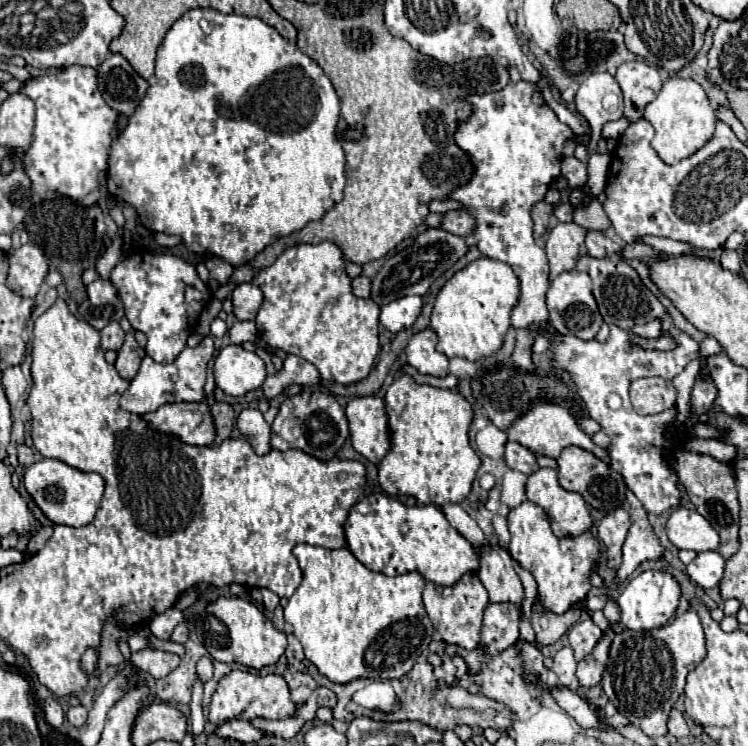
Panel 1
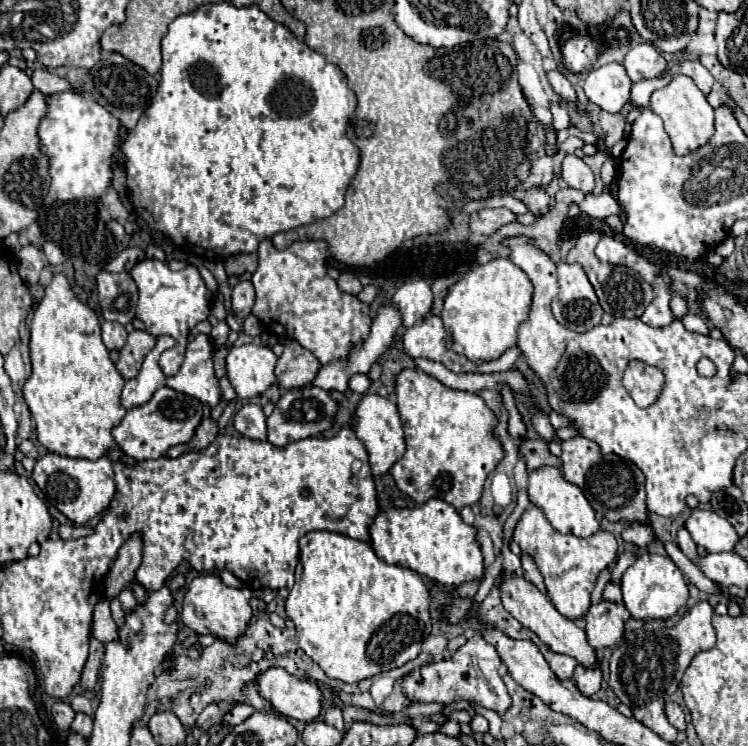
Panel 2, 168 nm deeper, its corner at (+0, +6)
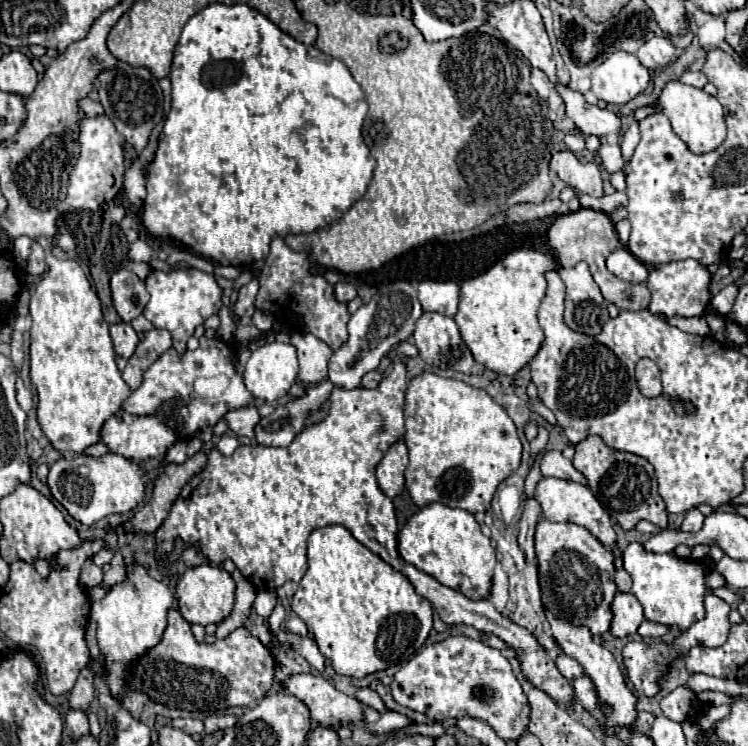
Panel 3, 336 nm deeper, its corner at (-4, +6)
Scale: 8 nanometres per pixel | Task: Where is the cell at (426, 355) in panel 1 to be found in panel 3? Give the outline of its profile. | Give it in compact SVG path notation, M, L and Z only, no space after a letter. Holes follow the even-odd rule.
M424 312L414 328L414 342L424 362L452 368L464 374L482 374L484 366L476 364L470 350L460 338L458 326L450 316L438 312Z

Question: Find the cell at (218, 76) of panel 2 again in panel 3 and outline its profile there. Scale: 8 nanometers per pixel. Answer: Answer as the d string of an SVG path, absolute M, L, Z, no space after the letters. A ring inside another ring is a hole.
M210 4L202 12L192 16L182 28L180 40L176 44L170 82L172 108L166 114L164 128L158 136L158 148L154 152L154 158L146 166L148 196L144 200L142 222L152 234L174 238L184 246L192 248L198 256L214 260L218 264L248 266L268 256L268 246L274 236L284 238L288 234L308 234L318 228L326 228L330 222L338 220L356 200L364 196L376 162L362 140L362 122L368 112L368 102L364 98L362 88L340 60L320 52L316 46L306 46L294 40L256 8L250 8L248 4Z

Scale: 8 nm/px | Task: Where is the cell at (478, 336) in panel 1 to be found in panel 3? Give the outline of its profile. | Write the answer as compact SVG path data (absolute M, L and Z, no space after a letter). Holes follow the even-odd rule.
M514 250L482 276L462 282L454 322L478 364L498 374L514 374L534 358L544 340L544 332L536 320L538 306L546 292L544 272L554 268L556 264L550 254Z

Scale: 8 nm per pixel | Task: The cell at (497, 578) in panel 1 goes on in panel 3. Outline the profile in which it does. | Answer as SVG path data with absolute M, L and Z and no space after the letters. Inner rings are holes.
M546 612L546 620L550 620L550 630L552 630L552 636L554 640L558 642L560 650L578 660L582 666L584 666L584 672L586 676L590 676L590 680L596 684L596 690L598 690L598 700L600 700L600 708L604 712L604 724L606 726L634 726L634 718L636 718L636 696L626 688L624 684L624 676L620 672L620 666L618 662L614 660L612 652L606 650L594 636L592 632L586 628L586 626L576 626L576 624L570 624L566 620L558 620L556 616L550 616L550 612Z

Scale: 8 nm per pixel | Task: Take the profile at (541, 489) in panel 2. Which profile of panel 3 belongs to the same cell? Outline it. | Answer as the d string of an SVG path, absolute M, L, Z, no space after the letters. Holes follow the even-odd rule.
M540 478L536 484L536 494L534 498L542 506L544 518L552 522L572 522L578 526L584 526L590 534L594 534L604 546L614 546L616 534L612 530L612 520L606 514L606 510L600 506L600 502L594 498L588 486L572 482L572 480L562 480L562 478Z

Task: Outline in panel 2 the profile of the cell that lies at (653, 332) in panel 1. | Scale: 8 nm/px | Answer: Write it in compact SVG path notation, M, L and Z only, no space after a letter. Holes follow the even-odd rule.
M656 274L652 288L656 292L656 298L652 300L652 304L644 310L644 314L640 318L648 326L664 328L664 326L668 326L670 322L676 320L674 314L672 314L672 310L670 310L670 298L672 298L670 278L666 274Z

